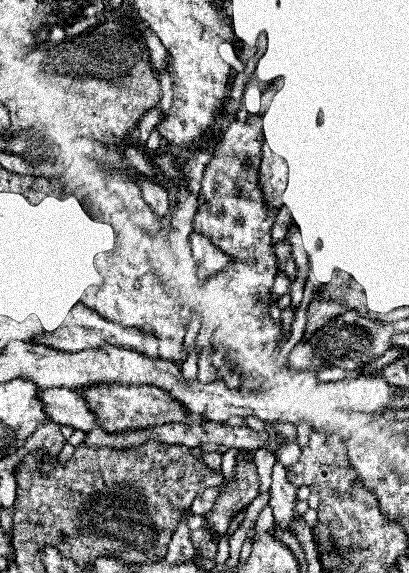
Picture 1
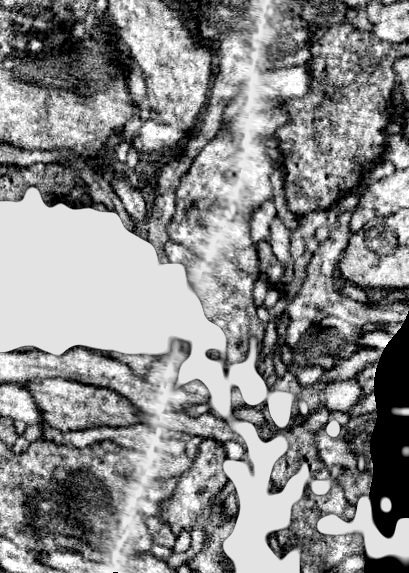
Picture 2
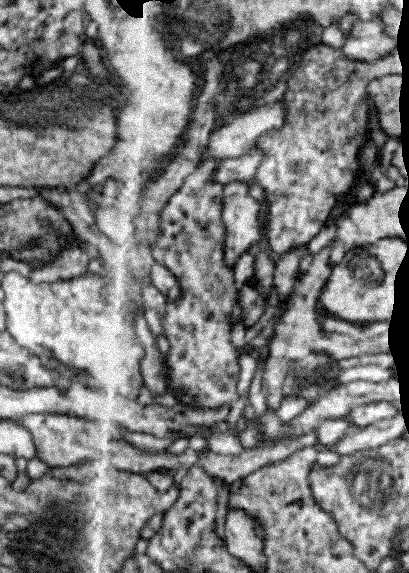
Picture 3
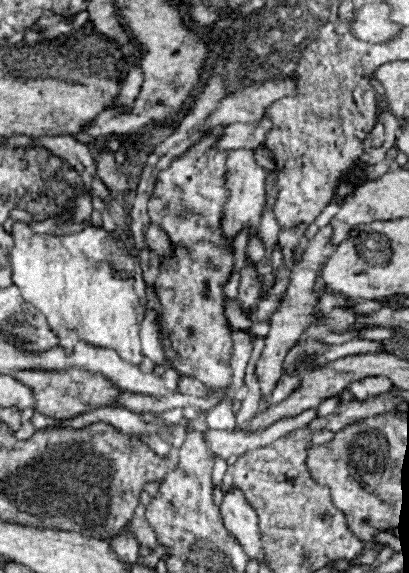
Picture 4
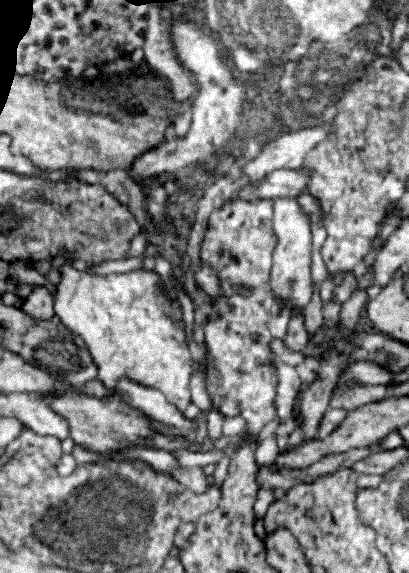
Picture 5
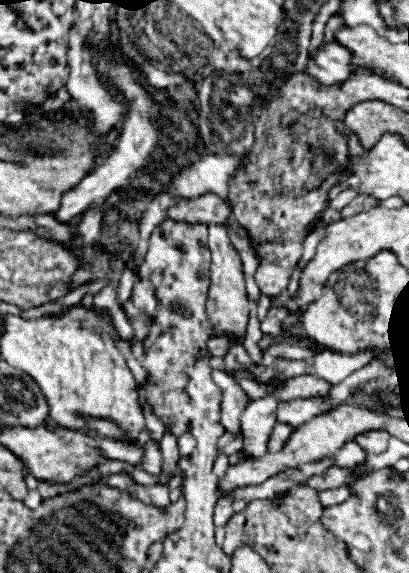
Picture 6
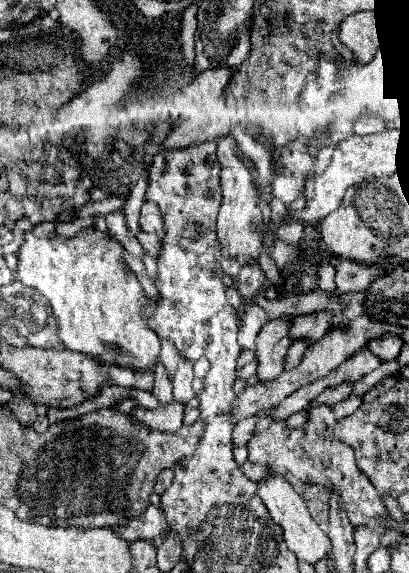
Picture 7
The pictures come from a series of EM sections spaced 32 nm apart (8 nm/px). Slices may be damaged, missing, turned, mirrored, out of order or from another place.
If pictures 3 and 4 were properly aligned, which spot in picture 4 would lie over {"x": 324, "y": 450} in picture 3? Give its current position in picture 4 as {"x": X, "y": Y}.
{"x": 320, "y": 425}

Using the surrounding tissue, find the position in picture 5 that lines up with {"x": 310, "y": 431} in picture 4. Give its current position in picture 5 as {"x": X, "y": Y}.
{"x": 357, "y": 469}

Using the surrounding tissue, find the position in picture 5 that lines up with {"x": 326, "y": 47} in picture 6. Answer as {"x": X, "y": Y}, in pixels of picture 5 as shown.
{"x": 408, "y": 33}

